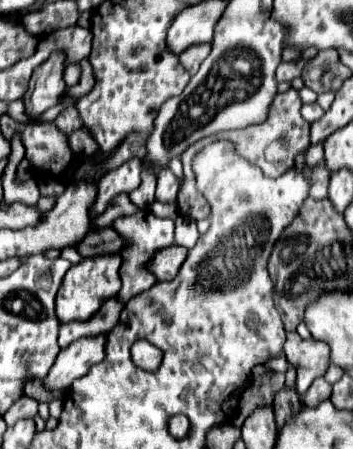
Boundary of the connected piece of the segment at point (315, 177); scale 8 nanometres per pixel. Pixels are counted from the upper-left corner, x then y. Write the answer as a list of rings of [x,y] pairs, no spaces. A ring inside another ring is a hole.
[[[320,166],[314,174],[312,174],[312,188],[310,188],[310,196],[316,200],[324,200],[326,192],[328,192],[328,182],[330,182],[330,170],[326,170],[324,166]]]

